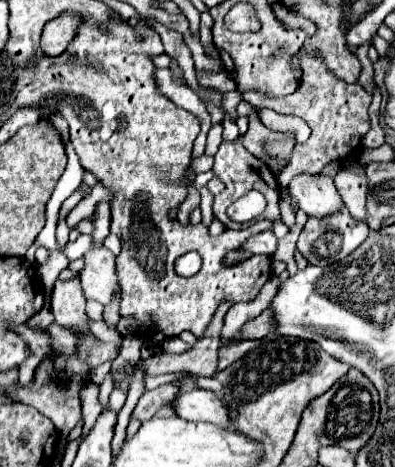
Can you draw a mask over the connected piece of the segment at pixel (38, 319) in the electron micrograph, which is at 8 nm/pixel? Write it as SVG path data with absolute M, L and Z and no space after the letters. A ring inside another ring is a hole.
M44 306L34 318L30 318L30 322L28 322L28 326L40 326L44 332L48 332L48 326L54 322L54 318L52 318L52 312Z

